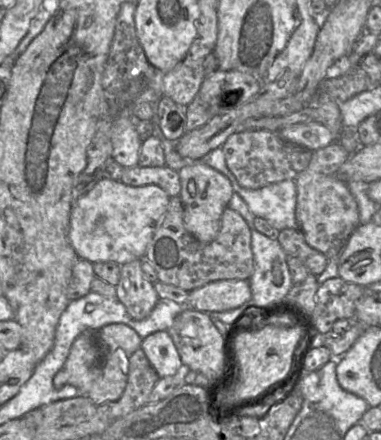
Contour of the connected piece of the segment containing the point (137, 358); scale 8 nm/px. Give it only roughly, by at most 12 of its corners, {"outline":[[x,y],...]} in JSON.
{"outline":[[142,348],[129,359],[117,401],[98,406],[111,420],[148,404],[159,379]]}

